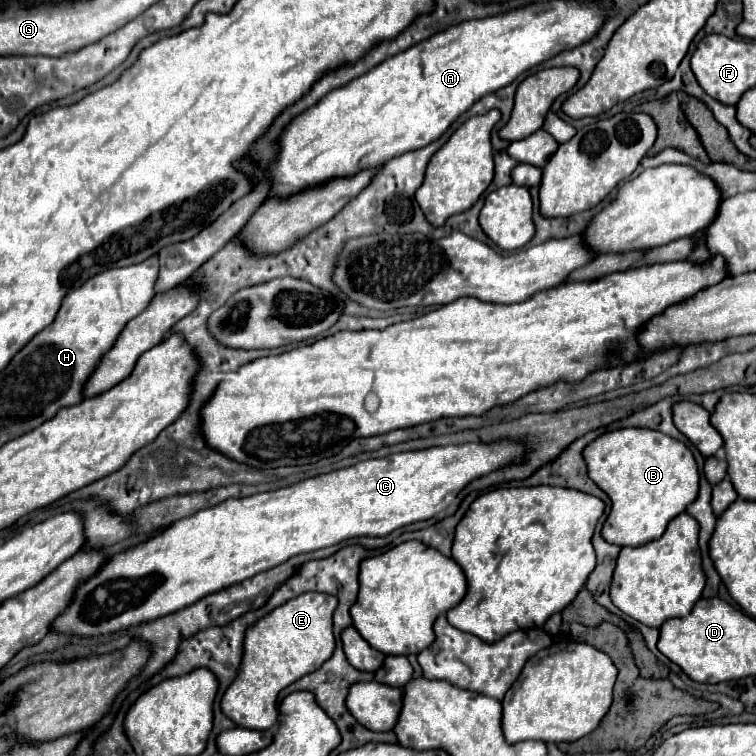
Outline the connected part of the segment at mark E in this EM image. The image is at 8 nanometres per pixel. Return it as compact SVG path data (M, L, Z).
M306 592L272 610L246 630L244 660L238 678L222 698L222 712L242 728L268 730L278 722L278 694L306 674L316 672L336 648L334 616L336 596Z

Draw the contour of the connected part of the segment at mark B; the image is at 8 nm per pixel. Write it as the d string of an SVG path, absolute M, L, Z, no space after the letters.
M646 428L606 432L584 448L588 476L610 496L612 510L604 522L604 540L616 546L642 546L658 540L668 524L698 498L698 464L678 440Z

